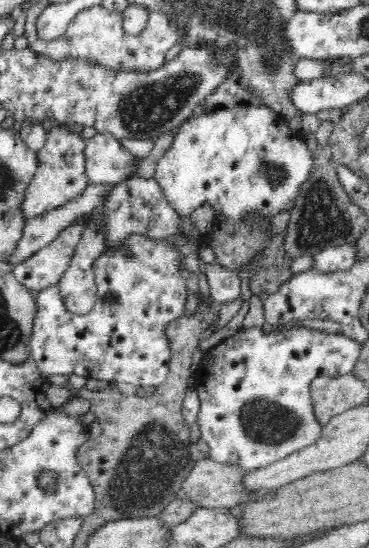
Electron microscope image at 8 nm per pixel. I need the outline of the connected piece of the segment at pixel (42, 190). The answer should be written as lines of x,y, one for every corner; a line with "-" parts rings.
60,126
48,133
44,148
37,154
33,180
26,190
23,207
27,212
26,218
42,214
52,208
58,208
81,193
81,190
88,184
83,169
84,159
81,154
83,148
84,143
80,134
71,133

